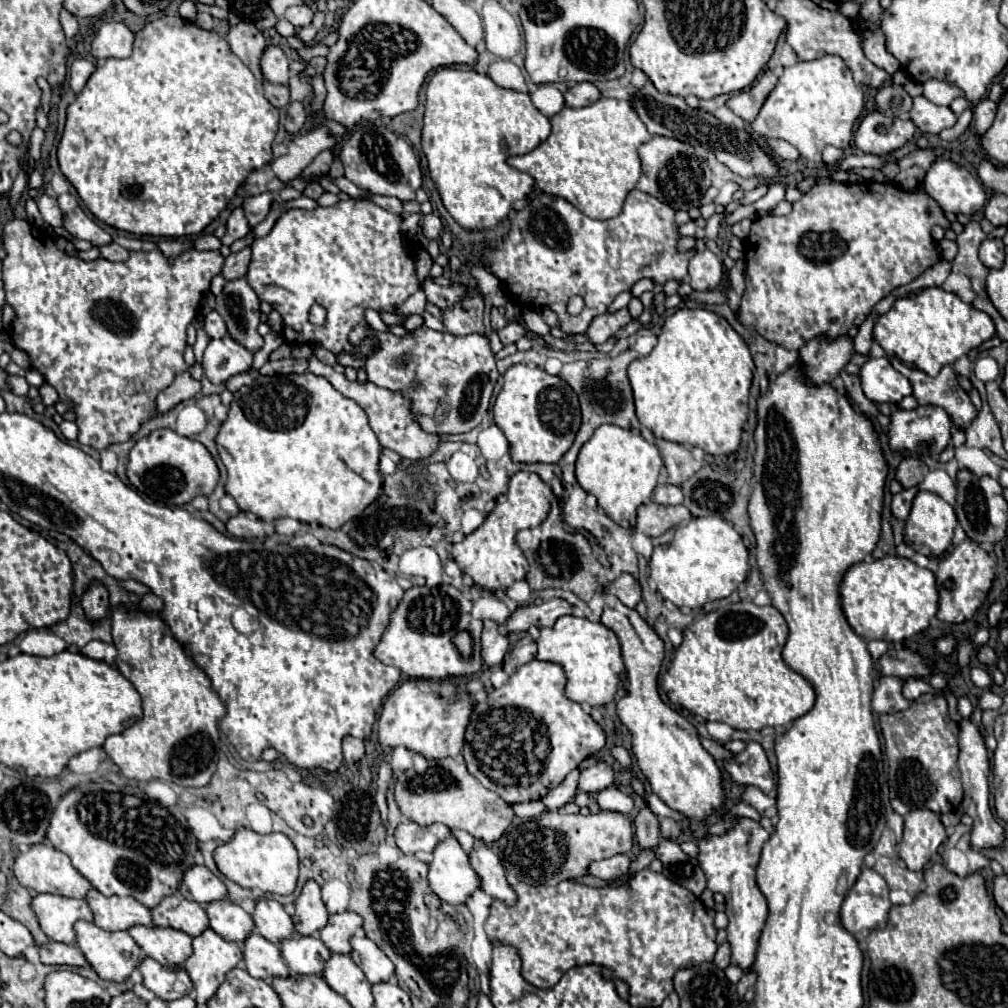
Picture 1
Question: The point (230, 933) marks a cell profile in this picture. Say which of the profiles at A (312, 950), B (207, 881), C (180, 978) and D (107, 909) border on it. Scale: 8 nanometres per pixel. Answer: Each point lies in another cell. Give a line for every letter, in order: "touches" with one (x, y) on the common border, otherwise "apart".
A: apart
B: touches (215, 899)
C: apart
D: apart

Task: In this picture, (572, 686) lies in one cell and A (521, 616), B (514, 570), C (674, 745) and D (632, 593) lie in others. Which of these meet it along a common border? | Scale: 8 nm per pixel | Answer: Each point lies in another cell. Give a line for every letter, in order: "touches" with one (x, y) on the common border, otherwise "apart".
A: touches (555, 621)
B: apart
C: touches (619, 645)
D: apart

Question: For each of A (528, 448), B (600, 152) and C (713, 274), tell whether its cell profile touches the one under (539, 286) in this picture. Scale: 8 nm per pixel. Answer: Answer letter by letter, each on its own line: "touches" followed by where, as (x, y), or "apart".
A: apart
B: touches (583, 211)
C: touches (688, 263)

